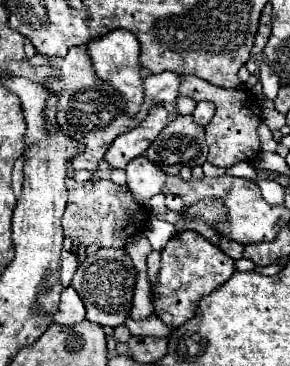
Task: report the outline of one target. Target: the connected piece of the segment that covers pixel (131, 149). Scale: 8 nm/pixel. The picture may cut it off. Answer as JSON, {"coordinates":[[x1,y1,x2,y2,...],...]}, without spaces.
{"coordinates":[[152,105,146,119,126,131,124,135,116,137,110,145,110,149,106,151,106,161,110,167,116,169,126,169,126,165,134,159,146,153,146,149,152,145,152,141,158,137,158,133,164,129,164,125,168,123,168,113,162,105]]}

